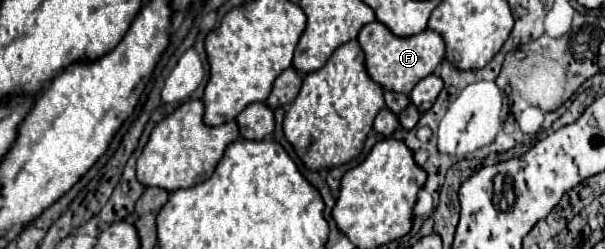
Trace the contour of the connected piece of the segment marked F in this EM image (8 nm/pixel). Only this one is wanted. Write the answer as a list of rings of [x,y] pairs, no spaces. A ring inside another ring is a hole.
[[[370,22],[358,34],[358,44],[364,52],[364,66],[368,76],[384,90],[410,94],[418,80],[430,76],[434,68],[444,60],[444,40],[432,30],[424,30],[416,36],[398,38],[384,24]]]

